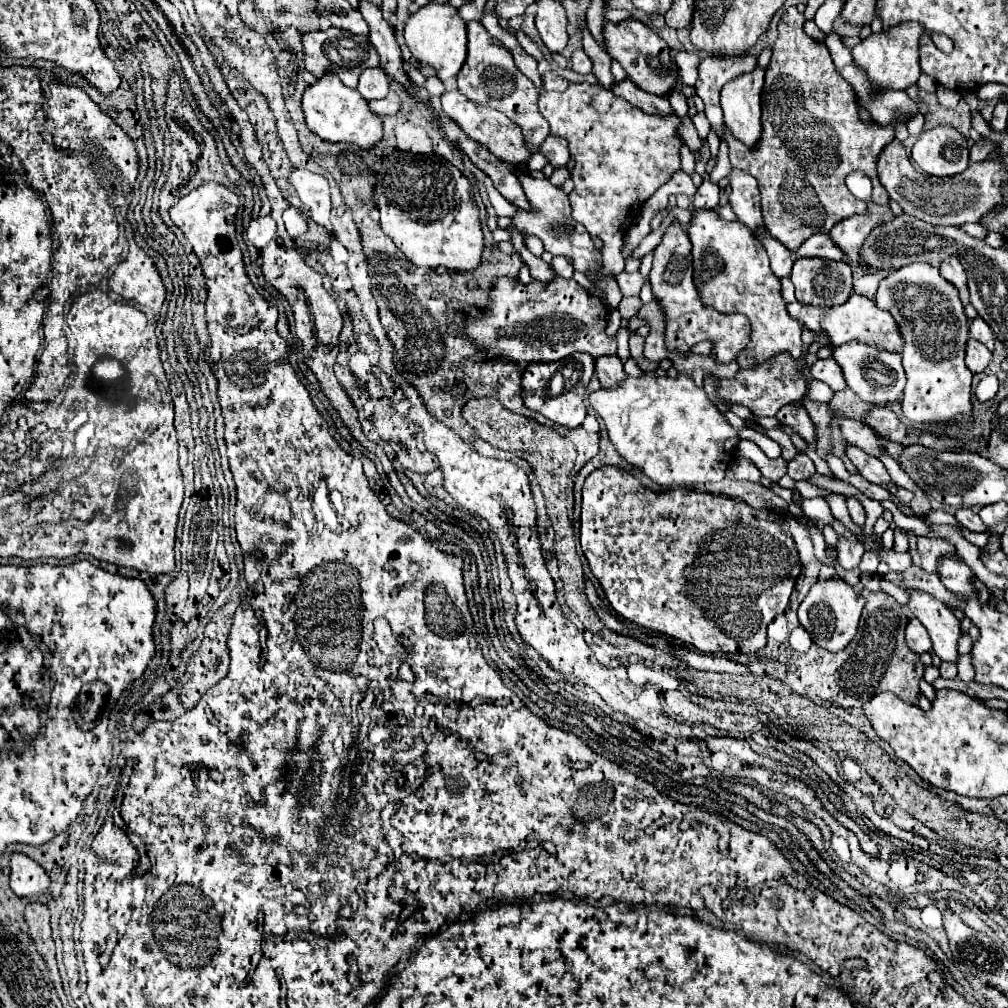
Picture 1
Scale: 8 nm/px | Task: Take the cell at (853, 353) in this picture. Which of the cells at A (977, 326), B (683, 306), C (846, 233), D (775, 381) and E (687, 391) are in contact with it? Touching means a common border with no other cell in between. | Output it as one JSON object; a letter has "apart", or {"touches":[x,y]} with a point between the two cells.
{"A":"apart","B":"apart","C":"apart","D":"apart","E":"apart"}

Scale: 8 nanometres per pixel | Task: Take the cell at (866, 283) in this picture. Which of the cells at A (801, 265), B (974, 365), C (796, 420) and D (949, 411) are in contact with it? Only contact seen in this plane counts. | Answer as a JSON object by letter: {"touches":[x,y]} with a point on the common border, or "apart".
{"A":{"touches":[852,281]},"B":"apart","C":"apart","D":{"touches":[881,281]}}

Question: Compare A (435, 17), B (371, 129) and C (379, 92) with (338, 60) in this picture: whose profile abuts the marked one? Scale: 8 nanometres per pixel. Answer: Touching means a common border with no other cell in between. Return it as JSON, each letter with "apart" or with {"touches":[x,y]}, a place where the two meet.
{"A":"apart","B":{"touches":[338,79]},"C":{"touches":[362,72]}}

